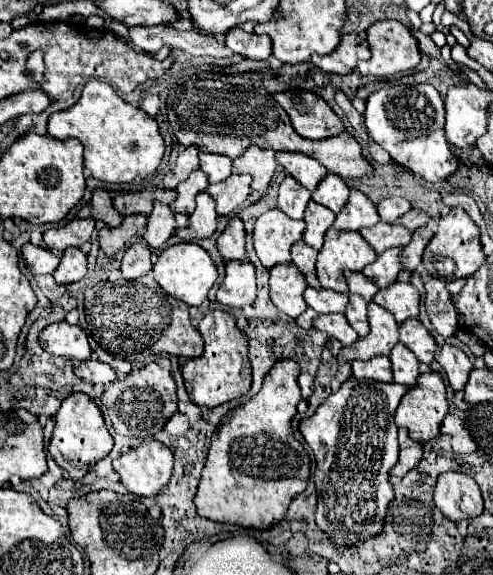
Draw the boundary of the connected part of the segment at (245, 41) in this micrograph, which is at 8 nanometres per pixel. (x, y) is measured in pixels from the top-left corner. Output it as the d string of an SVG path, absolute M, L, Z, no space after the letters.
M233 28L227 32L225 36L225 46L235 52L241 54L243 58L251 58L251 60L267 60L273 54L273 44L269 40L269 36L259 36L255 32L247 34L241 28Z

